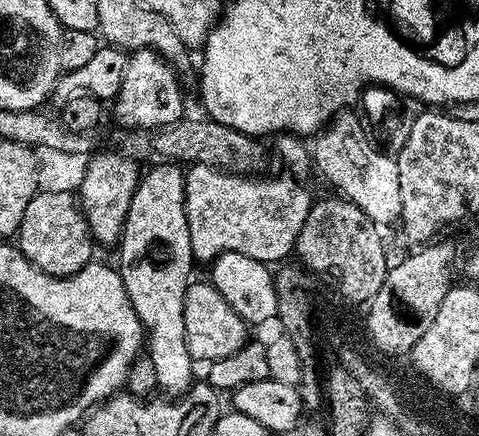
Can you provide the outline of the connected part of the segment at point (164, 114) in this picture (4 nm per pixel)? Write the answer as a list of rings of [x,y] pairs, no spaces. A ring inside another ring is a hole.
[[[135,49],[126,62],[126,74],[122,74],[122,86],[114,101],[116,120],[121,124],[121,129],[151,130],[185,119],[184,92],[176,76],[179,75],[172,65],[167,64],[154,50]]]

